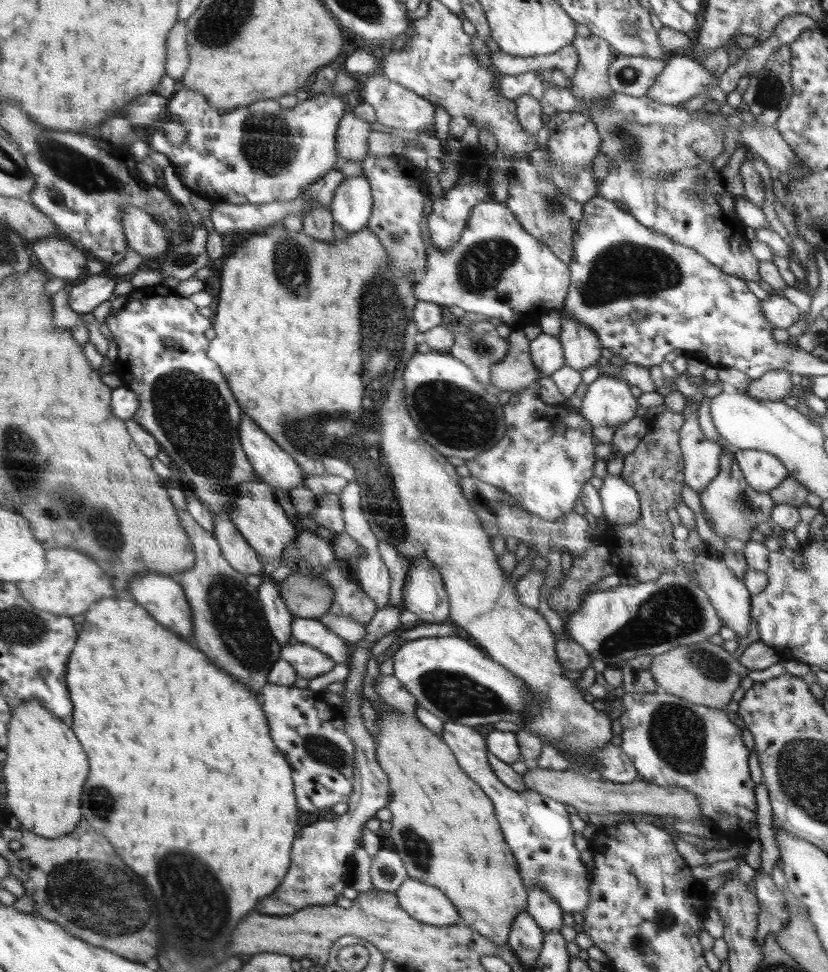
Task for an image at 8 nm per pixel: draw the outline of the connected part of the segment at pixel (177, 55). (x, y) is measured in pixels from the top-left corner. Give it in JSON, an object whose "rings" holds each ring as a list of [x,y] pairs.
{"rings":[[[178,20],[166,36],[166,74],[178,80],[190,64],[186,46],[186,36],[189,34],[187,23],[188,20]]]}

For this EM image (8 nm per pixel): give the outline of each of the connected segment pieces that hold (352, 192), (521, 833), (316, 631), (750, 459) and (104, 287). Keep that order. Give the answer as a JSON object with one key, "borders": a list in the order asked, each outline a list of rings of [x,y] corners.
{"borders":[[[[363,175],[348,177],[336,188],[329,209],[333,216],[333,222],[342,227],[348,234],[360,232],[367,226],[373,198],[370,183]]],[[[448,721],[444,723],[441,737],[456,757],[460,768],[463,768],[463,771],[492,801],[495,817],[498,819],[505,841],[512,849],[512,854],[520,867],[520,877],[525,889],[542,887],[550,897],[556,899],[556,903],[566,914],[584,912],[588,907],[590,896],[588,885],[591,876],[574,845],[576,831],[572,829],[566,804],[530,789],[516,792],[508,788],[488,764],[485,739],[475,727]]],[[[293,617],[291,624],[293,638],[304,644],[317,648],[322,654],[327,654],[334,663],[350,666],[351,646],[344,642],[330,627],[322,624],[319,619]]],[[[753,449],[735,450],[738,471],[748,486],[758,492],[768,493],[784,481],[789,474],[776,456]]],[[[104,272],[98,274],[86,275],[85,279],[78,282],[76,285],[68,288],[69,305],[70,308],[76,313],[92,313],[92,311],[102,302],[111,301],[111,295],[114,286],[120,280],[114,279],[114,275],[104,275]]]]}

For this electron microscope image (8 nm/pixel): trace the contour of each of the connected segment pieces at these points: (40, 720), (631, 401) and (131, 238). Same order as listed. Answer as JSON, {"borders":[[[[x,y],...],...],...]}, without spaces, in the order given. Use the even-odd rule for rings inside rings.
{"borders":[[[[31,699],[30,702],[14,708],[12,719],[7,732],[8,748],[7,758],[2,768],[7,788],[8,813],[20,822],[20,828],[33,832],[44,838],[55,839],[68,835],[70,830],[75,830],[80,822],[80,796],[82,786],[88,778],[88,758],[82,750],[80,742],[76,740],[74,732],[70,730],[64,721],[49,711],[39,701]]],[[[601,375],[589,384],[580,412],[592,427],[618,429],[636,417],[638,406],[626,380]]],[[[128,206],[123,211],[123,227],[127,244],[144,260],[158,260],[168,248],[165,230],[141,208]]]]}

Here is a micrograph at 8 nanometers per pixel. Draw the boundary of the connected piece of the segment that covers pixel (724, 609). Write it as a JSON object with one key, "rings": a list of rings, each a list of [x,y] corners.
{"rings":[[[706,549],[704,552],[697,552],[693,564],[697,583],[708,595],[717,615],[723,620],[723,624],[736,632],[736,640],[744,638],[750,630],[751,622],[751,594],[748,592],[744,581],[736,578],[723,562],[715,562],[710,559]]]}

